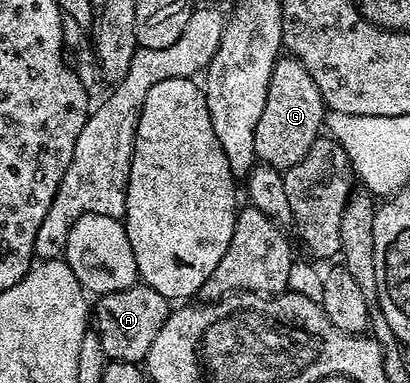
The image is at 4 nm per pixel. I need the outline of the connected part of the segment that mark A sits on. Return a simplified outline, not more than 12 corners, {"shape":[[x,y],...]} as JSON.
{"shape":[[144,285],[102,295],[95,334],[109,361],[140,364],[170,300]]}

